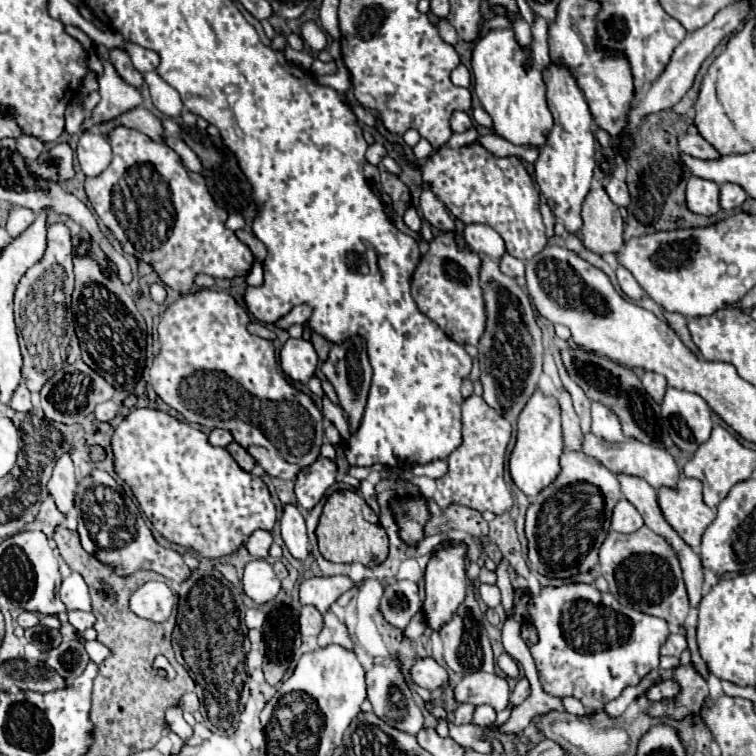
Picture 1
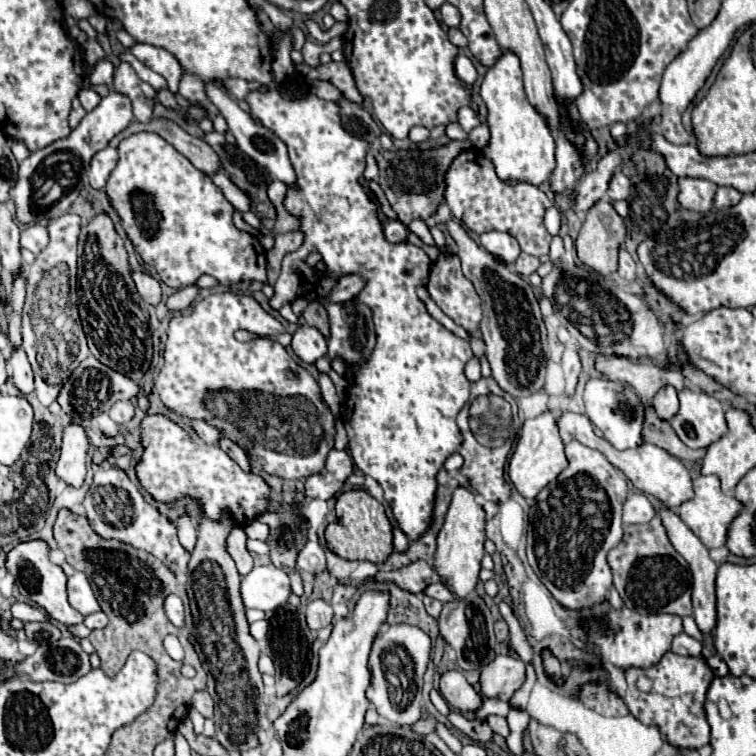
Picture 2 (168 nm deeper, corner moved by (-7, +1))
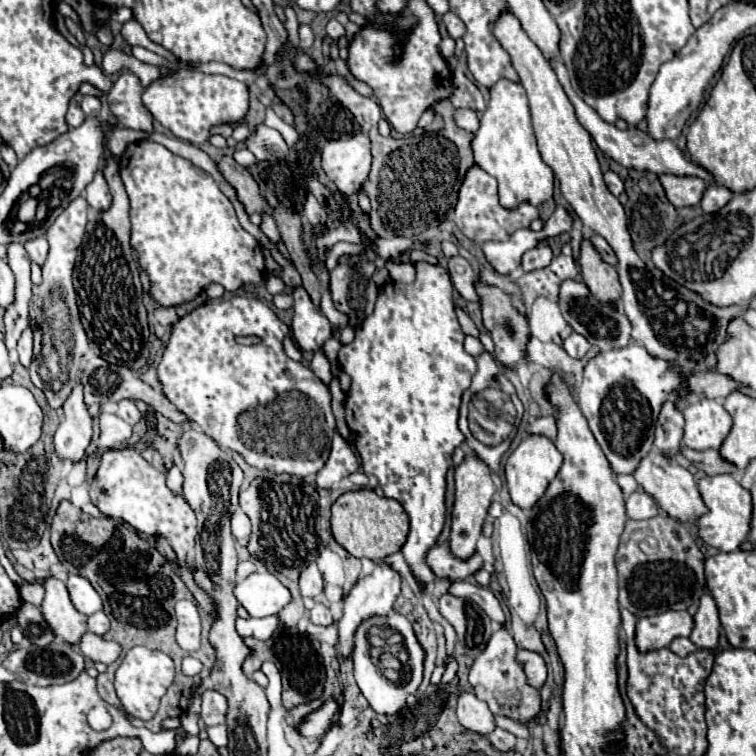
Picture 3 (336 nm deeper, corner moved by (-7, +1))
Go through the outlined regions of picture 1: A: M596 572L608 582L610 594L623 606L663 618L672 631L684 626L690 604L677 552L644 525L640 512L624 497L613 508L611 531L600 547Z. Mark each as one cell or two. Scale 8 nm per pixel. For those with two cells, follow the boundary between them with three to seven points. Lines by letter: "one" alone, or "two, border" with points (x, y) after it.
A: two, border (644, 526), (642, 525), (629, 533), (611, 531)

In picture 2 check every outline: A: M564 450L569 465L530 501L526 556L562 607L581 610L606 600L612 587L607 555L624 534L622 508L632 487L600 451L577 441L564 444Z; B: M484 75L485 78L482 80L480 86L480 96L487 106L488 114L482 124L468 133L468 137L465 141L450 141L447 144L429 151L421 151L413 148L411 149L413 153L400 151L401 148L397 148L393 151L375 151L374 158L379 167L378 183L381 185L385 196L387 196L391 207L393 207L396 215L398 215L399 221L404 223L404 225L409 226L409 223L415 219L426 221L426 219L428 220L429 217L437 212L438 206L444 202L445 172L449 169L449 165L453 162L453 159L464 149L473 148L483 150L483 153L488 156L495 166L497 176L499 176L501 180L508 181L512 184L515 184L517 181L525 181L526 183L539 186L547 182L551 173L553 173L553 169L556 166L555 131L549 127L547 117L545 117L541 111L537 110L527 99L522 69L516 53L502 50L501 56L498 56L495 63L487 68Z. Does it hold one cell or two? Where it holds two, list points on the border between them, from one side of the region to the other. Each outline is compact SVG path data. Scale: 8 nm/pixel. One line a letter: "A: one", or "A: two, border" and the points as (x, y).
A: one
B: two, border (484, 121), (488, 126), (490, 137), (488, 144), (483, 150)

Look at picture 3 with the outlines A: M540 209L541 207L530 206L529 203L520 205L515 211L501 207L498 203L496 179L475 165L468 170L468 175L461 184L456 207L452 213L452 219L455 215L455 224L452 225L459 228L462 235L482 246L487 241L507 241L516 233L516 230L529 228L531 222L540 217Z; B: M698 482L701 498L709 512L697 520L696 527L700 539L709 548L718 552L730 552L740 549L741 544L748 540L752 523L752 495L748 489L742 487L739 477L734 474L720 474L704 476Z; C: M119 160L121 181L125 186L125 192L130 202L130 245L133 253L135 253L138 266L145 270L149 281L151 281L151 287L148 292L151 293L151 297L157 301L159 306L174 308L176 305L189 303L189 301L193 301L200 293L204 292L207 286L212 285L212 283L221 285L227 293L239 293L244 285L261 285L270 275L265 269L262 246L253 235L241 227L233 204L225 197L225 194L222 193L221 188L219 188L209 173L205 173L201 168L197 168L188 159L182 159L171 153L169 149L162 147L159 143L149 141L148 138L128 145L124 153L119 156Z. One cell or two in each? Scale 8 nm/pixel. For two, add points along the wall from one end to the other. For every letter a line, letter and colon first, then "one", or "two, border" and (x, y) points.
A: one
B: one
C: one

